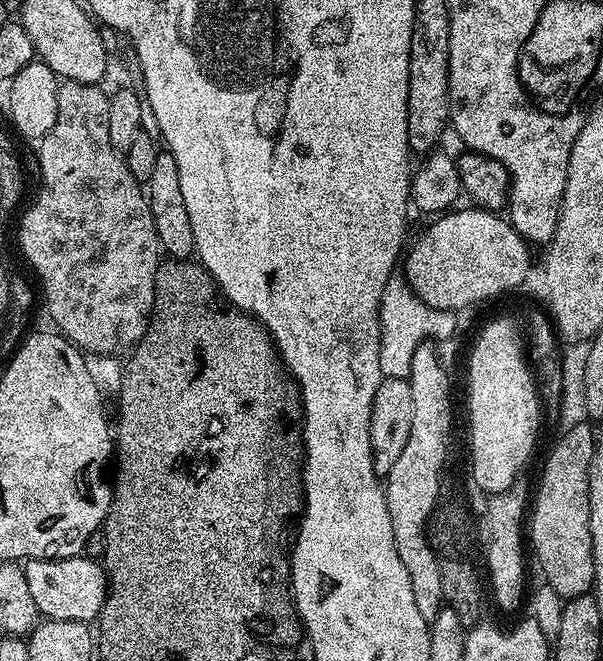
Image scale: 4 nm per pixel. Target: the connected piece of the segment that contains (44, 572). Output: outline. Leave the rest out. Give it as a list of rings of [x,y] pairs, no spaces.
[[[81,554],[71,556],[69,560],[29,560],[23,565],[24,573],[26,574],[26,586],[30,586],[30,598],[34,598],[34,606],[41,617],[49,620],[83,620],[85,622],[95,621],[99,617],[104,600],[108,596],[108,578],[103,567],[97,561],[95,564],[94,561],[87,560],[86,557],[87,555]]]

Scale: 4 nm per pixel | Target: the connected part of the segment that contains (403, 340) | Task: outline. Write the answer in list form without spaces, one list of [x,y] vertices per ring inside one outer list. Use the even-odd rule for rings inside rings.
[[[393,274],[384,287],[380,299],[380,374],[384,378],[407,380],[412,373],[414,350],[425,342],[448,340],[456,328],[456,320],[451,311],[431,308],[413,292],[403,275]]]

